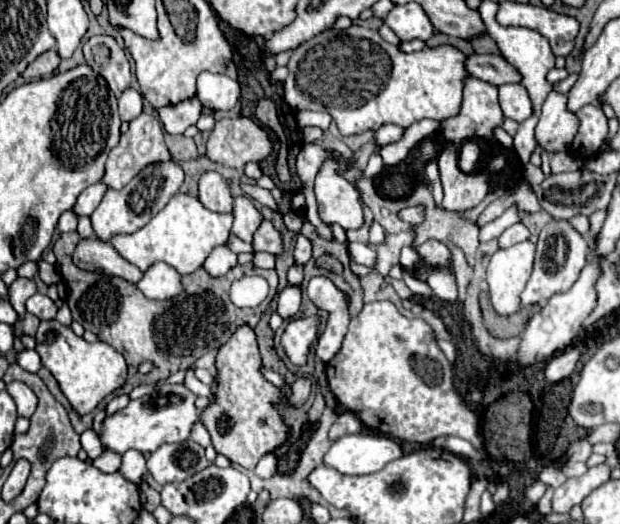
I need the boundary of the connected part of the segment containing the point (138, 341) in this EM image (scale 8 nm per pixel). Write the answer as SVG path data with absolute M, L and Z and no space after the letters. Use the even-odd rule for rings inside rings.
M78 232L60 234L52 246L56 264L60 264L60 274L68 286L66 304L76 322L94 332L98 340L110 344L126 358L128 382L122 388L124 394L130 394L132 388L142 384L158 384L182 368L192 368L200 356L226 344L226 340L242 324L256 328L262 310L268 308L278 288L278 274L274 270L262 270L250 262L244 266L238 264L220 278L212 278L206 274L204 268L198 268L196 272L184 276L184 294L178 294L170 300L148 300L146 296L142 296L136 284L130 284L118 276L104 276L76 268L72 262L74 244L78 244ZM242 276L264 276L268 280L270 294L266 296L264 304L256 308L238 308L232 304L228 294L230 284ZM144 362L154 364L148 374L138 372L138 366Z

